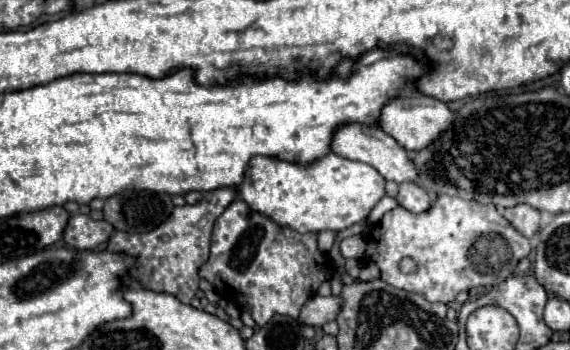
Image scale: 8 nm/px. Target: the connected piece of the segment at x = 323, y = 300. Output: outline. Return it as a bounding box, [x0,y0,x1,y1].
[300,295,342,327]

